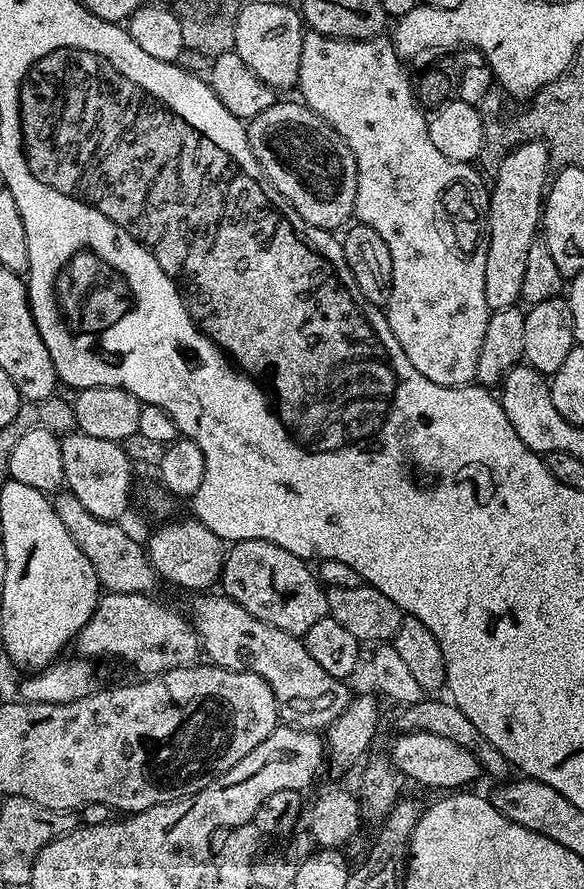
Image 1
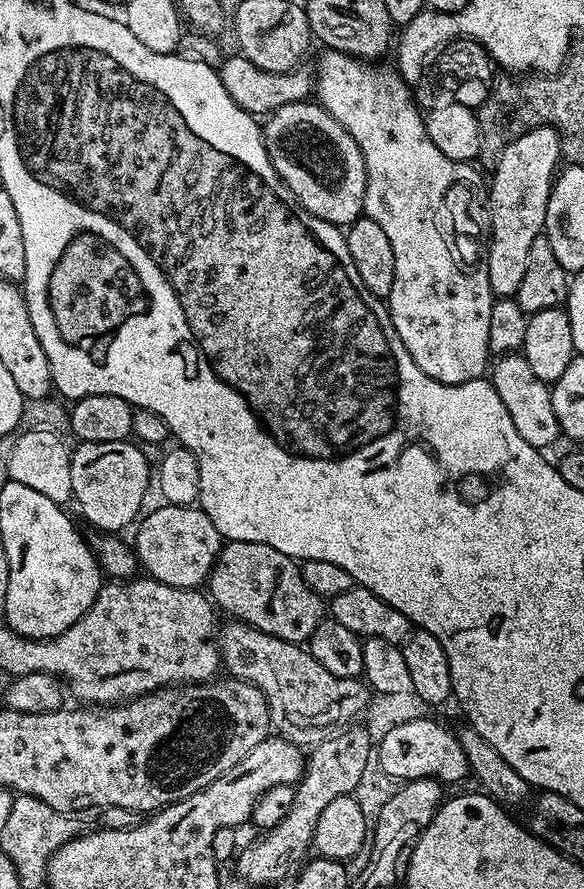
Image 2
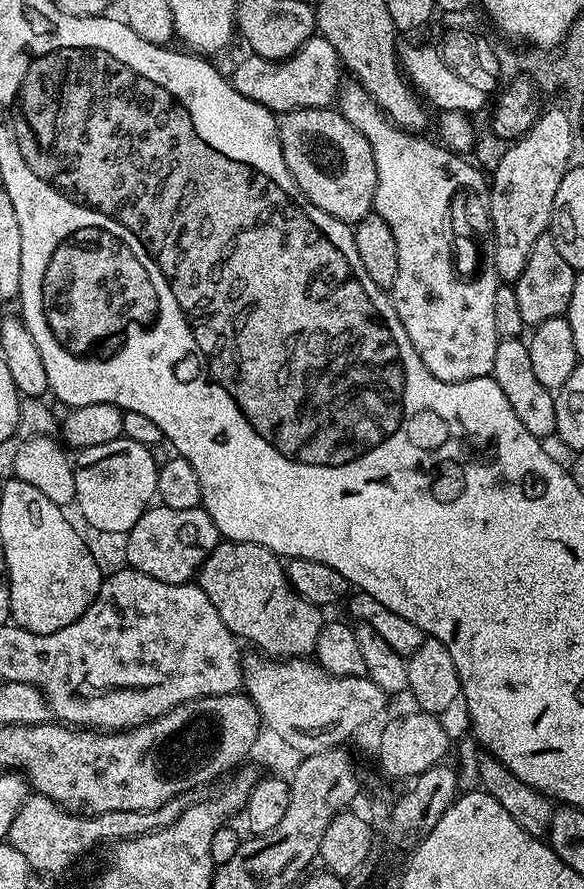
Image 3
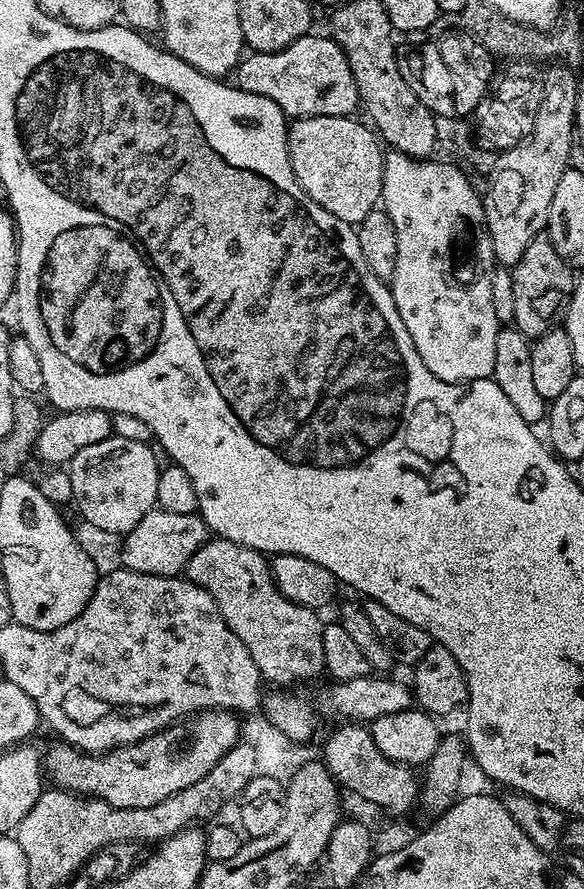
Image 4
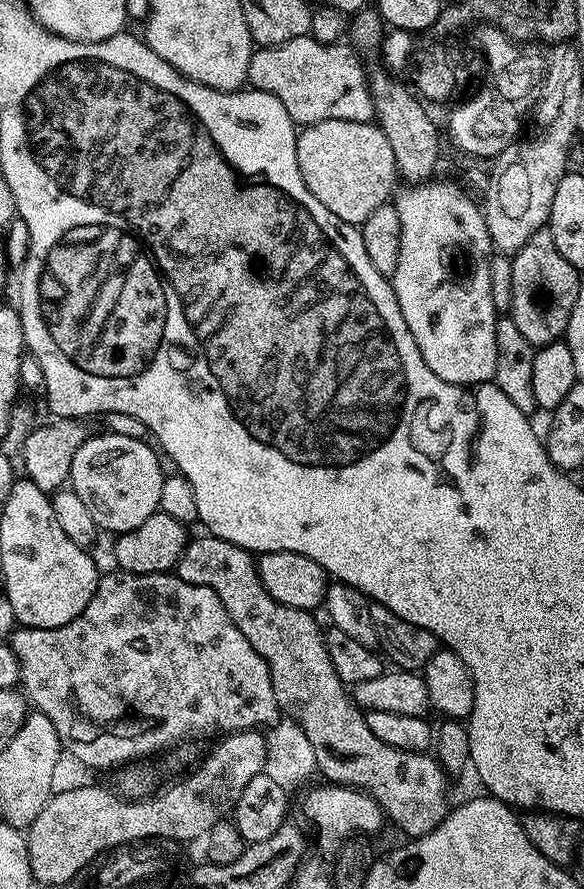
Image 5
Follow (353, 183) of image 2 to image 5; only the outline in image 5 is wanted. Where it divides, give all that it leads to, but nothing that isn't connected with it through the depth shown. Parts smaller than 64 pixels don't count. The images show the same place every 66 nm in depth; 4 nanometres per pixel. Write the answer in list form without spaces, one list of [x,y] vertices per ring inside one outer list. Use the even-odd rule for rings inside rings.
[[[327,120],[301,127],[296,138],[296,157],[298,170],[302,170],[302,178],[310,194],[314,194],[314,198],[318,198],[318,202],[322,202],[322,206],[326,206],[330,214],[338,214],[342,222],[357,226],[364,224],[366,218],[370,218],[370,214],[378,210],[378,206],[389,203],[393,195],[392,187],[398,183],[394,150],[376,122],[363,124],[349,120]]]

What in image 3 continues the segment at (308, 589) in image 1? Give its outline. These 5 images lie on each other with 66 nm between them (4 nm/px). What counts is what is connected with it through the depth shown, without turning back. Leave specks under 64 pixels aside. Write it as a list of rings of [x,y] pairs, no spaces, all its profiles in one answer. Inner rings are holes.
[[[241,540],[221,542],[200,563],[198,583],[206,598],[214,602],[214,610],[218,610],[222,622],[226,622],[232,635],[241,641],[249,640],[250,643],[257,644],[268,656],[308,658],[315,653],[320,627],[326,623],[325,617],[320,617],[321,609],[317,605],[311,604],[306,598],[293,591],[286,577],[281,557],[269,548]]]

